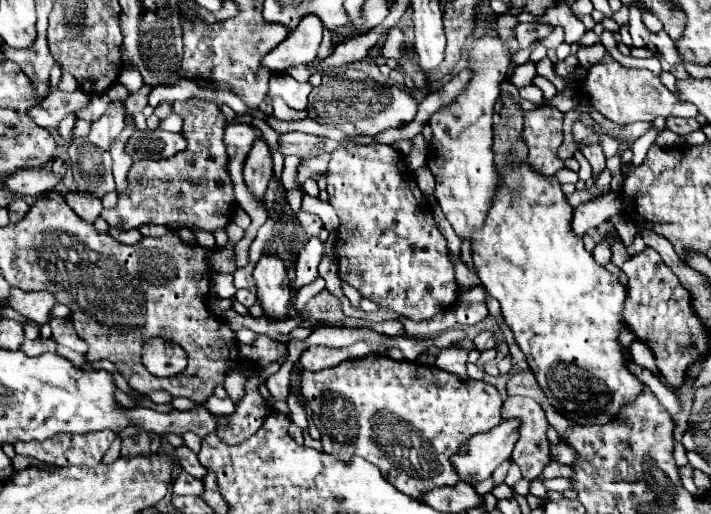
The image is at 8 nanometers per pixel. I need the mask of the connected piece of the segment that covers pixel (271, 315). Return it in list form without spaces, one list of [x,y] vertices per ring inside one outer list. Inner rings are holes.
[[[262,255],[254,269],[254,281],[264,317],[270,321],[280,321],[280,317],[286,317],[290,305],[290,289],[284,261],[274,255]]]

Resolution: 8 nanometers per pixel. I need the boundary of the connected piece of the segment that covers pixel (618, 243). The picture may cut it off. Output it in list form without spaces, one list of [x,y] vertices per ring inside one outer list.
[[[610,229],[610,231],[608,231],[606,239],[610,241],[610,251],[612,251],[612,259],[610,259],[610,261],[612,261],[616,267],[622,267],[622,265],[624,265],[624,261],[628,261],[632,255],[626,251],[626,247],[624,247],[624,243],[622,243],[620,235],[618,235],[614,229]]]

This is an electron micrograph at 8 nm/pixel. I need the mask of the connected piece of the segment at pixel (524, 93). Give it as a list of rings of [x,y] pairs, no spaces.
[[[526,85],[526,87],[522,87],[520,89],[520,97],[522,99],[528,99],[528,101],[532,101],[532,103],[542,103],[544,101],[544,95],[542,95],[542,91],[536,87],[536,85]]]

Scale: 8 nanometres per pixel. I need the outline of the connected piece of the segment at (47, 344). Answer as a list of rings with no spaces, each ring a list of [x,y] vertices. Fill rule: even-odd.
[[[34,339],[34,341],[24,341],[20,346],[20,350],[26,355],[40,355],[46,351],[56,351],[56,341],[50,339]]]

